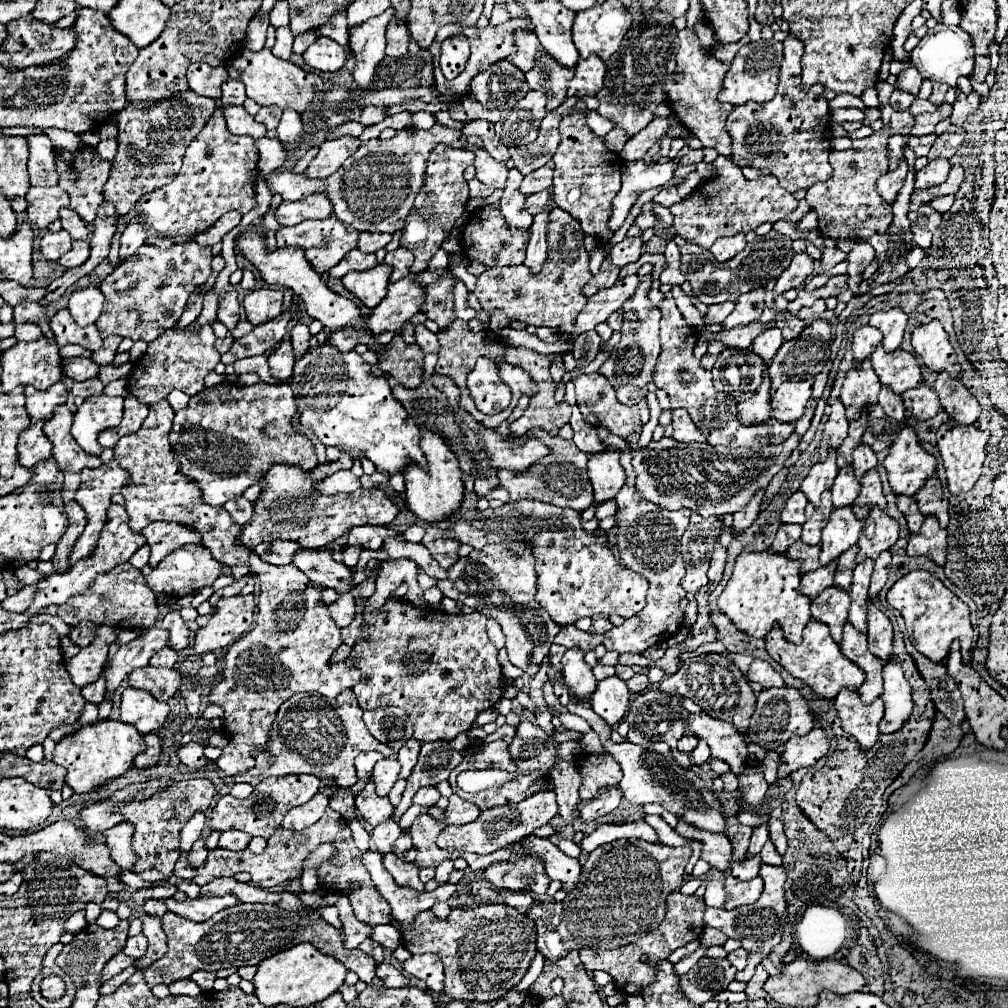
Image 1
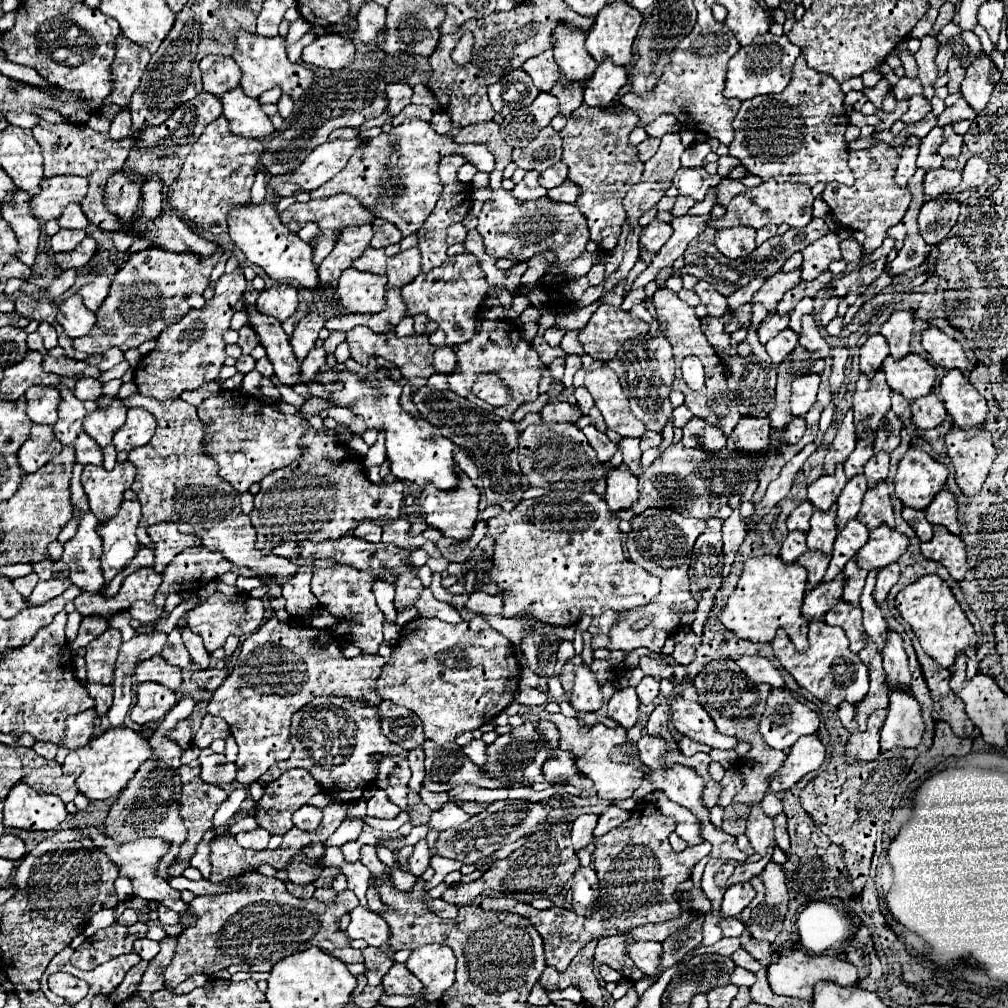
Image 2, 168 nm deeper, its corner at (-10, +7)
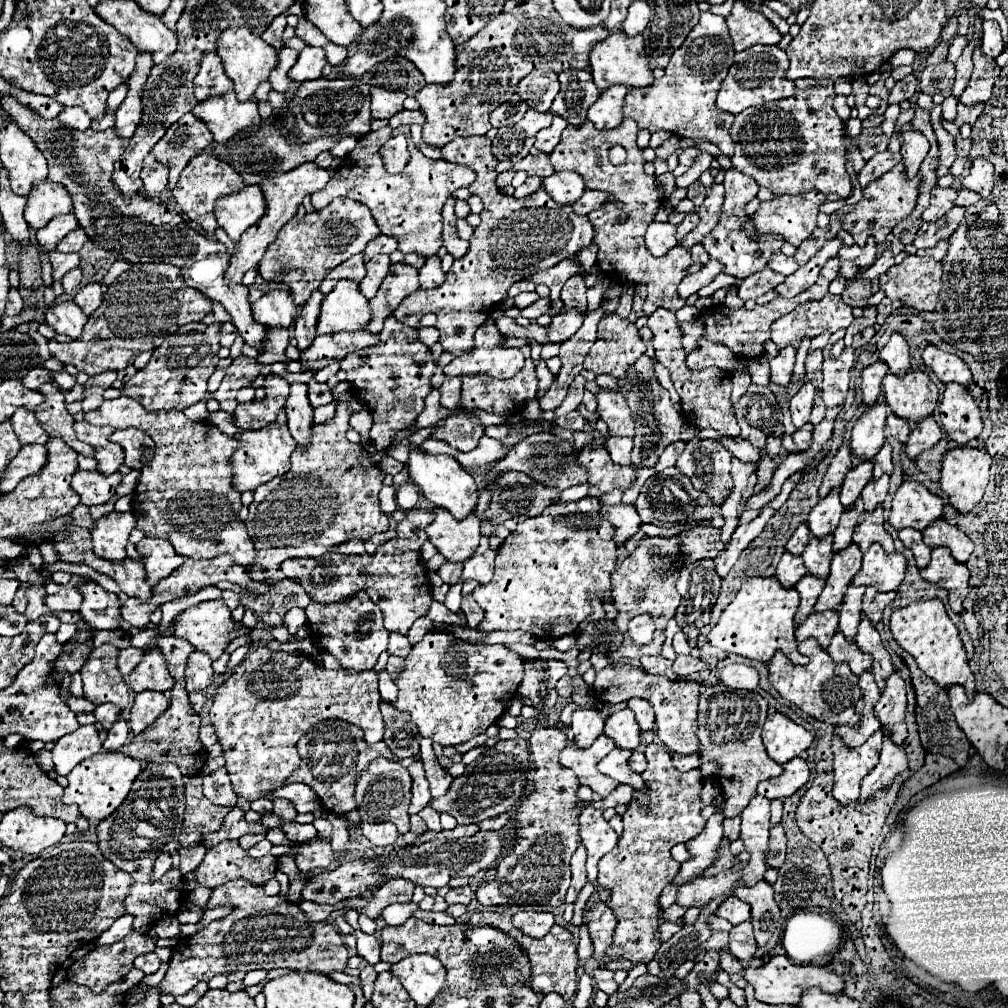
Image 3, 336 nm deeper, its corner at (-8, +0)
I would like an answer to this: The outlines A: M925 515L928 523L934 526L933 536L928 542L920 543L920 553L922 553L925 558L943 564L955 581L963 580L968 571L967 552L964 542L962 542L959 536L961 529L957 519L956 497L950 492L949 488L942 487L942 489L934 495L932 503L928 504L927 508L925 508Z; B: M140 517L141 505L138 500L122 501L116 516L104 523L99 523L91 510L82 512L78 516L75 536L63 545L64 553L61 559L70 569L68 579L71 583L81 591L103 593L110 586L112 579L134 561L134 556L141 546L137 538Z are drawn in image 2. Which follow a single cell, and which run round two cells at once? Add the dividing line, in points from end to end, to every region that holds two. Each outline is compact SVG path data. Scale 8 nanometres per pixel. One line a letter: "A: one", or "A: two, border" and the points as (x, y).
A: two, border (934, 526), (944, 526), (953, 534), (958, 535)
B: two, border (98, 522), (96, 533), (101, 540), (102, 551), (99, 560), (103, 578), (100, 591)

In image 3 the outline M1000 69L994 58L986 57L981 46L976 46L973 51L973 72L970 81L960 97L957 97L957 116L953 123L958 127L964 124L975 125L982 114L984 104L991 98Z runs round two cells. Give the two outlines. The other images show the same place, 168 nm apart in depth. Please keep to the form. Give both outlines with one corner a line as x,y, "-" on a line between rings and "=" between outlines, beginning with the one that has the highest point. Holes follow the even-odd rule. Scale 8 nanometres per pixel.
976,46
973,51
973,72
968,85
962,91
957,102
962,105
985,104
992,95
992,88
995,86
1000,75
1000,67
996,65
994,58
983,55
981,46
=
957,102
957,116
953,123
958,125
958,127
967,124
970,126
975,125
978,117
981,116
984,109
984,104
976,103
974,105
962,105
962,103

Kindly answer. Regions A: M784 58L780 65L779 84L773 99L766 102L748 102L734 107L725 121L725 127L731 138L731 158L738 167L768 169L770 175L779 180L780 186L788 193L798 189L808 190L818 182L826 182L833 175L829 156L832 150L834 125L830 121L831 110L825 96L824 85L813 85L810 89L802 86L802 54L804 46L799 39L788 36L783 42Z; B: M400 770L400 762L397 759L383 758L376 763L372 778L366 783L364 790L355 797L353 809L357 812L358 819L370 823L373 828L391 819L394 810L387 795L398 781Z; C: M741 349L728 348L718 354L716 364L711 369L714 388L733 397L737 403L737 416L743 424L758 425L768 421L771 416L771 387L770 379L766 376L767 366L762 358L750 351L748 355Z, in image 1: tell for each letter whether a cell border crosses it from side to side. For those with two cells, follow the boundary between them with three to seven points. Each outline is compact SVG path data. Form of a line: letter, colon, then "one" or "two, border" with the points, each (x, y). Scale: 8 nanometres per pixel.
A: one
B: two, border (370, 779), (374, 783), (375, 791), (381, 797), (386, 798)
C: two, border (765, 375), (761, 379), (757, 391), (749, 398), (737, 404)

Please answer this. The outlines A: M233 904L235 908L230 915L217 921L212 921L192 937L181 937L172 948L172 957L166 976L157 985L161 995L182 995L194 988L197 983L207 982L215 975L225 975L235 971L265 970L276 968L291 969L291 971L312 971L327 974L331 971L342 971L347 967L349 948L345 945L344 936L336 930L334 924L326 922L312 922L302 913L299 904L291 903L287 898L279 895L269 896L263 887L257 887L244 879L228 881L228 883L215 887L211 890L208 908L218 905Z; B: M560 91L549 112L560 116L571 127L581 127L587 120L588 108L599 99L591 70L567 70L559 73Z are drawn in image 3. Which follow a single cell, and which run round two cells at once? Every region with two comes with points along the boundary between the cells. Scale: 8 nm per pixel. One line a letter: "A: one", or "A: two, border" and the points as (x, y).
A: one
B: one

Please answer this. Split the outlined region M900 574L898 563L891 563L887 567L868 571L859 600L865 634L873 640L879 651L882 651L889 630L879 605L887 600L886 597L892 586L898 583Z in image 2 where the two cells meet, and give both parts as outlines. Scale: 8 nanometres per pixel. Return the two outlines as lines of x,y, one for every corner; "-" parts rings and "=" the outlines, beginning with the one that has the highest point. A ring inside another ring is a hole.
898,563
888,564
887,567
879,568
878,575
874,587
874,600
881,605
887,600
888,593
892,586
898,583
900,579
901,570
899,570
=
878,569
868,571
859,605
862,608
865,634
868,635
869,639
873,640
878,650
882,651
889,628
886,625
884,616
882,616
882,610
873,596
877,575

